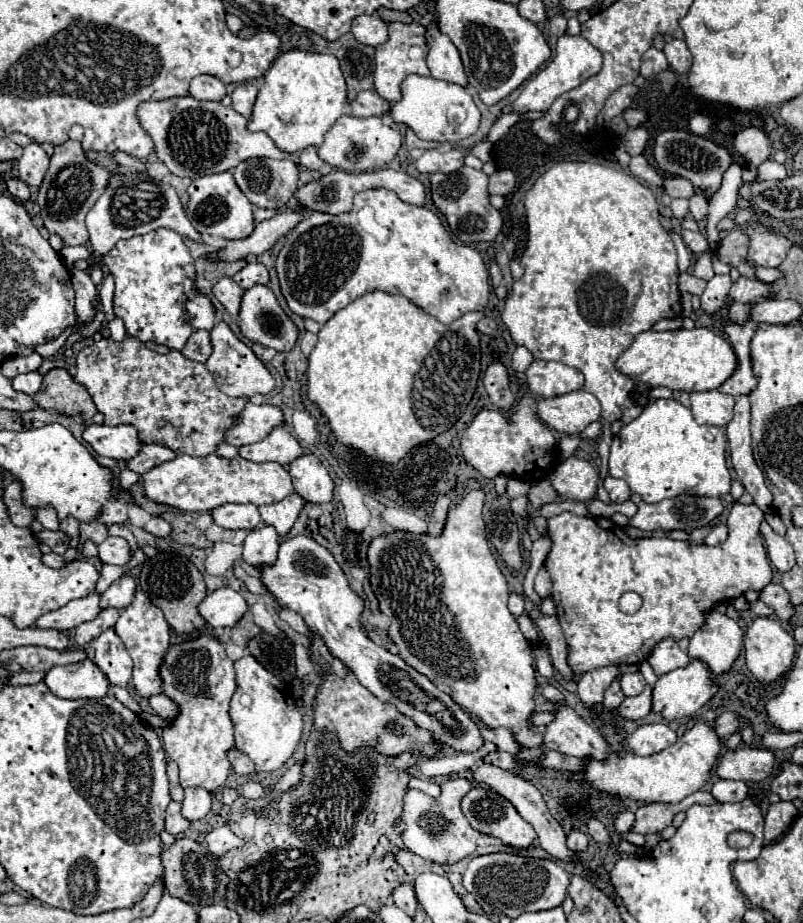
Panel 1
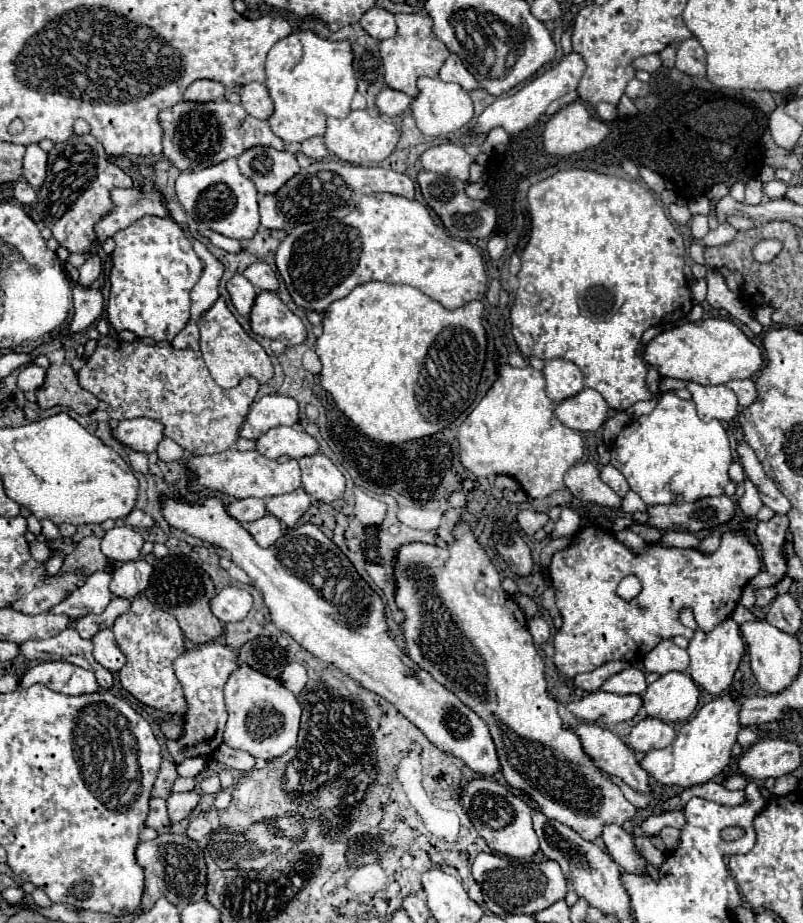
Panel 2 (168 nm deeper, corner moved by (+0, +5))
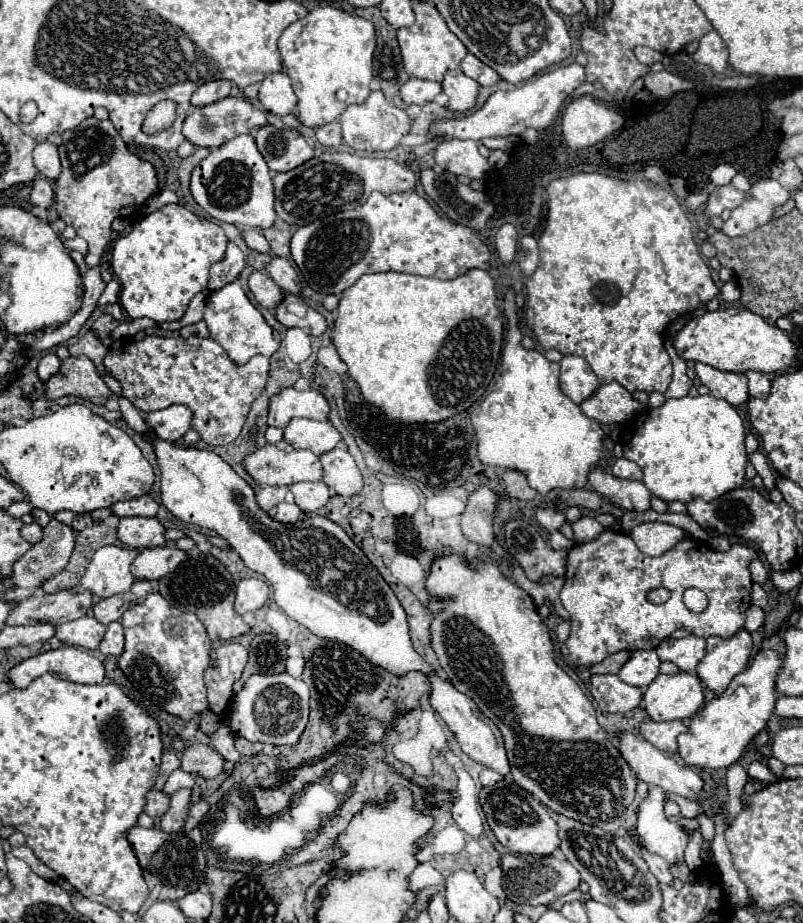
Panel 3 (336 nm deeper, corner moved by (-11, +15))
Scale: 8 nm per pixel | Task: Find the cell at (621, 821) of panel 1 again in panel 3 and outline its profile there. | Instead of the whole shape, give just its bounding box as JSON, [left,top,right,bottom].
[696,814,714,842]

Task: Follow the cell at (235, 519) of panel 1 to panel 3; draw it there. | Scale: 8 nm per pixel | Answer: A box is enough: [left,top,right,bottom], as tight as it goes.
[256,486,288,510]

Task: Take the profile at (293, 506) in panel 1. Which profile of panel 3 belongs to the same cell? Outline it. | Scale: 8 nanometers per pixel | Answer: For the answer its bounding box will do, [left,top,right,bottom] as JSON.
[290,482,330,512]

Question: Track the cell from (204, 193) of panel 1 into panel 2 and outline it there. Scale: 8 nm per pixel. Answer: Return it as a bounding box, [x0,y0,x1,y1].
[175,158,257,240]

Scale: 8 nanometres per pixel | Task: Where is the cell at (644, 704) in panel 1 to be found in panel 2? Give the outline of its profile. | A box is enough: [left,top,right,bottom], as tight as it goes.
[569,692,641,725]

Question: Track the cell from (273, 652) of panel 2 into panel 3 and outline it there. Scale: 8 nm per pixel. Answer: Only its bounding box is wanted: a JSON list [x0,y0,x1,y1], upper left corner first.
[244,634,288,678]

